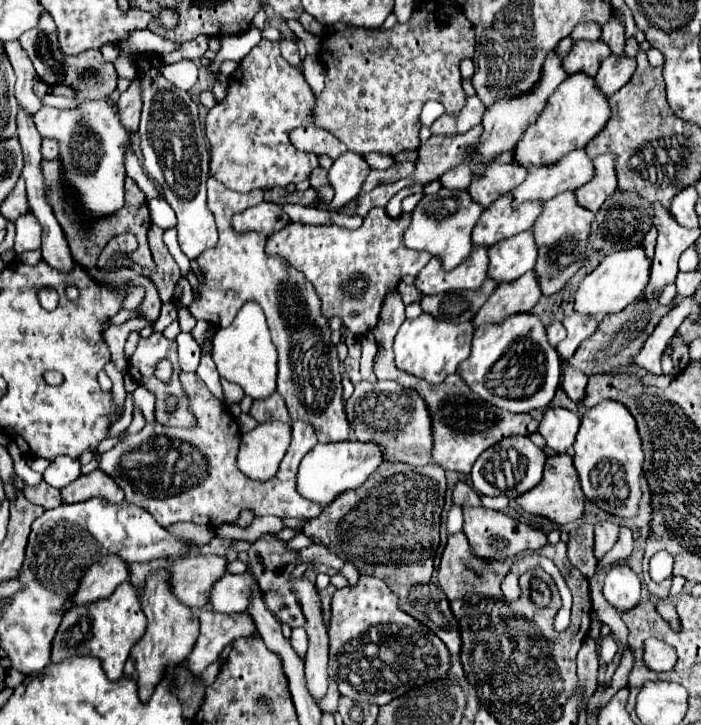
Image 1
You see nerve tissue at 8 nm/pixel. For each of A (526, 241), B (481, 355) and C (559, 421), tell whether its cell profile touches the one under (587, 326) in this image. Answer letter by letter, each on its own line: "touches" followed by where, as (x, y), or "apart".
A: apart
B: touches (558, 353)
C: apart

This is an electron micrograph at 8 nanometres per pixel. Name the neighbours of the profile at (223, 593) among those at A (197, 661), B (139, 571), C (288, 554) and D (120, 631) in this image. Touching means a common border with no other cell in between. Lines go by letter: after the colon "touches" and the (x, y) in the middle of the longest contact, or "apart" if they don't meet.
A: touches (226, 612)
B: touches (211, 588)
C: touches (255, 578)
D: apart

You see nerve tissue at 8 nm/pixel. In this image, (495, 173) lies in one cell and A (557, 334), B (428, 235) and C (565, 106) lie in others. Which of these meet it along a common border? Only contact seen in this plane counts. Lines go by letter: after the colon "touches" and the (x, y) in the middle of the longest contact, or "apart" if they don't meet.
A: apart
B: touches (474, 199)
C: touches (521, 165)

